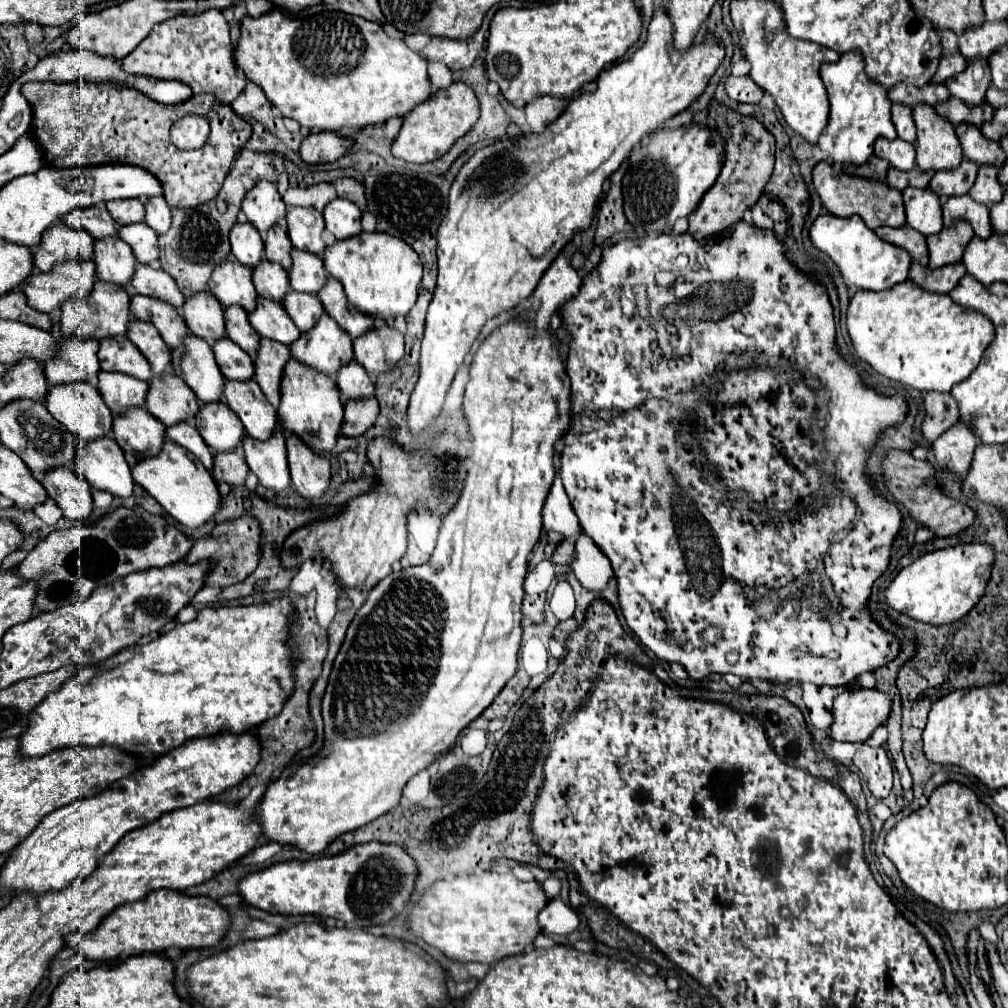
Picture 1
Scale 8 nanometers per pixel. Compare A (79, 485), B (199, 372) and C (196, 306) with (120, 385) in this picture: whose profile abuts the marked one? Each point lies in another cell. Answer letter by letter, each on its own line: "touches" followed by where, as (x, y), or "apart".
A: apart
B: apart
C: apart

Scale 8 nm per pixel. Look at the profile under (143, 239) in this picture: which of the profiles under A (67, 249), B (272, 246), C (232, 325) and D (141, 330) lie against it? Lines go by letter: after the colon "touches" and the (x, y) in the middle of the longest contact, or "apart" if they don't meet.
A: apart
B: apart
C: apart
D: apart

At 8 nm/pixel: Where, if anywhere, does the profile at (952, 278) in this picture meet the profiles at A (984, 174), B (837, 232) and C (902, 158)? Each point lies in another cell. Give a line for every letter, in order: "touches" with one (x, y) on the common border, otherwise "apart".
A: apart
B: touches (908, 270)
C: apart

